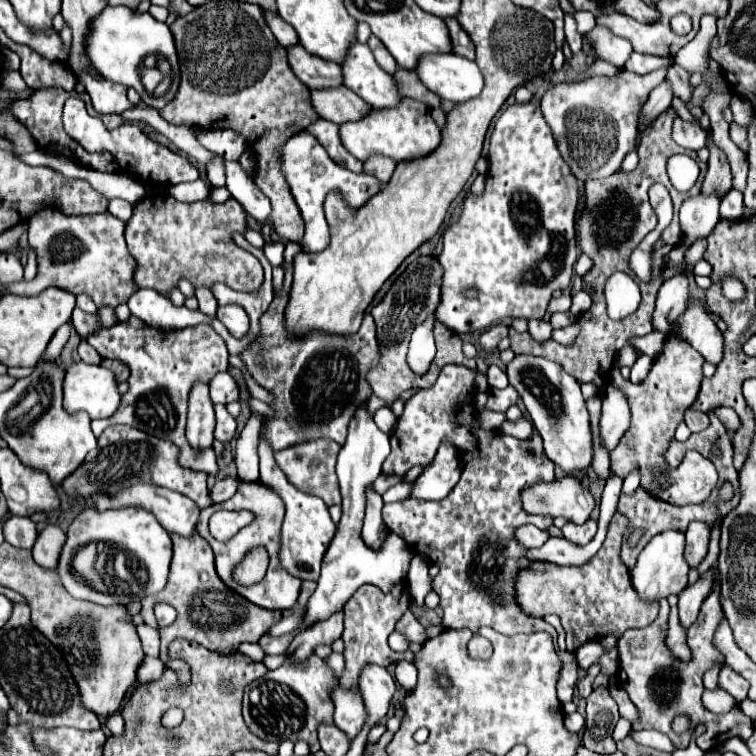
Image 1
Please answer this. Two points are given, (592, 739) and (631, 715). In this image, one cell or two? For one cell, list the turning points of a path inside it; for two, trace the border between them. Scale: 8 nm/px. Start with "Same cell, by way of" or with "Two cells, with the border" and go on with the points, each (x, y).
Two cells, with the border (607, 687), (609, 689), (611, 697), (616, 701), (618, 705), (619, 715), (621, 716), (621, 718)

